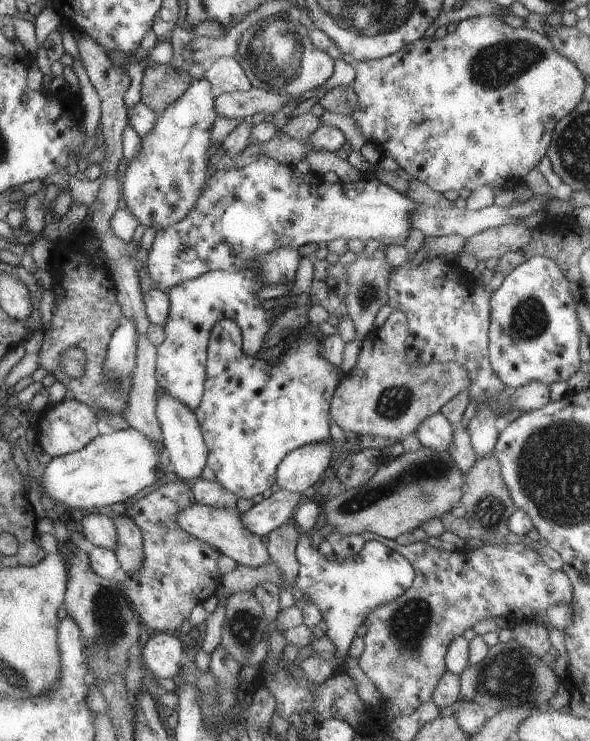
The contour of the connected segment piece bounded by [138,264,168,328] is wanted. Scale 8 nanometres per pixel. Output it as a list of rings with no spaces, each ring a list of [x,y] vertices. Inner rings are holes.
[[[139,265],[140,290],[144,298],[147,321],[163,328],[168,316],[168,297],[165,291],[154,288],[143,265]]]

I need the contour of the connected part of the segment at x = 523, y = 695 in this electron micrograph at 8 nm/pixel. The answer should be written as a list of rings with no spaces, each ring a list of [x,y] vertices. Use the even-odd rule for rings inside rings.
[[[515,638],[488,648],[485,658],[468,665],[458,676],[460,698],[497,713],[504,709],[526,707],[531,712],[544,710],[558,688],[559,679],[551,665],[534,656]]]

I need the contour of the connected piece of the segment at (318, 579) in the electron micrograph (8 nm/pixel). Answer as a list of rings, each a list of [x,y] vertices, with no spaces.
[[[299,536],[294,554],[298,563],[298,576],[294,587],[303,593],[322,615],[327,625],[326,638],[334,645],[329,665],[334,672],[344,671],[349,644],[360,633],[366,615],[381,604],[396,600],[404,594],[414,580],[414,571],[398,552],[387,549],[381,540],[367,541],[361,551],[351,559],[327,561],[309,546],[309,537]]]

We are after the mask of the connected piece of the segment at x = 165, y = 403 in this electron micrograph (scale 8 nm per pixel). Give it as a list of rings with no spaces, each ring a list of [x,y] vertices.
[[[156,392],[155,415],[160,423],[164,447],[164,460],[168,464],[168,469],[175,474],[183,483],[197,478],[206,466],[206,449],[202,440],[202,433],[199,429],[196,417],[183,404],[171,399],[166,393],[160,395]]]

